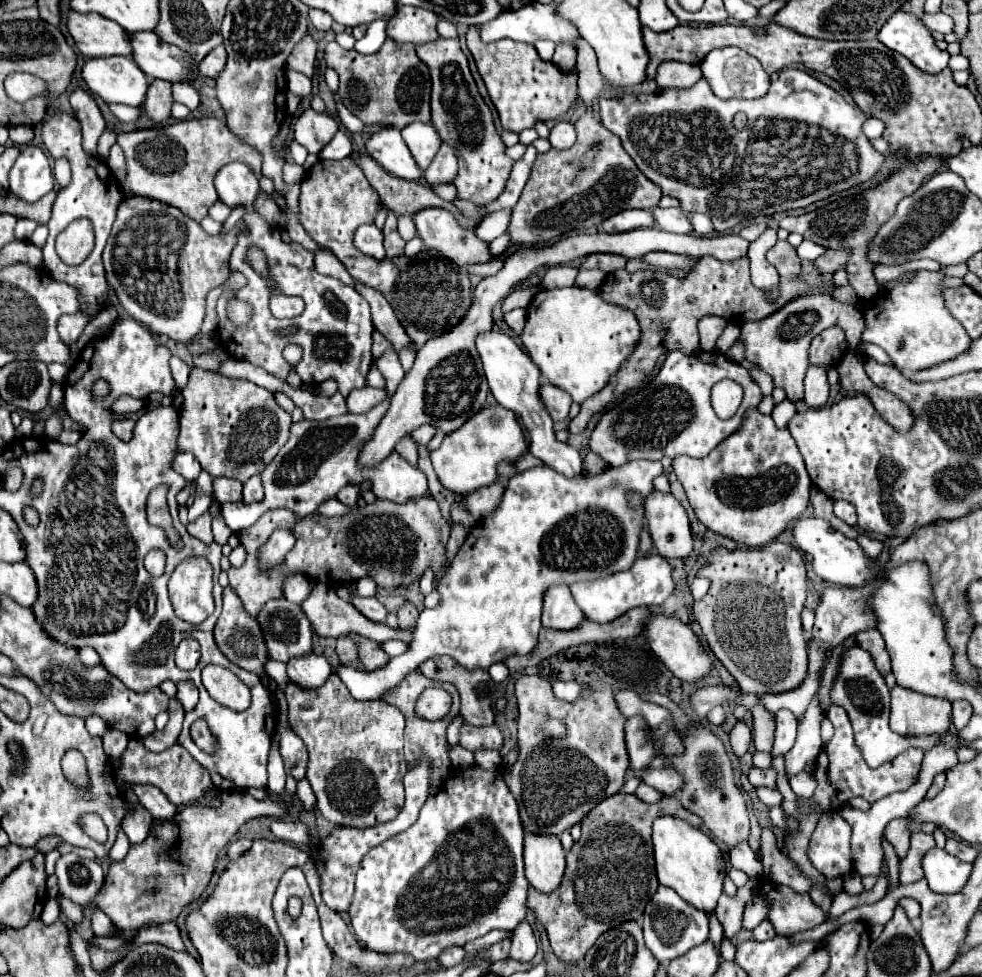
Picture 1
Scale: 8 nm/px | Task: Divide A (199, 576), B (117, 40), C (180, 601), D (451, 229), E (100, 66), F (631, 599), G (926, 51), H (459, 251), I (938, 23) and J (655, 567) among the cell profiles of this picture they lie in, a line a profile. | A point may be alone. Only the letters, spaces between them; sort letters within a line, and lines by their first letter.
A C
B
D H
E
F J
G
I

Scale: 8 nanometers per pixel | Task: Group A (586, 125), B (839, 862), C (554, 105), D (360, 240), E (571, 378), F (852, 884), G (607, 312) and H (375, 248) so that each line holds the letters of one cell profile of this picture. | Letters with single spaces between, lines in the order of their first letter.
A
B
C
D H
E G
F

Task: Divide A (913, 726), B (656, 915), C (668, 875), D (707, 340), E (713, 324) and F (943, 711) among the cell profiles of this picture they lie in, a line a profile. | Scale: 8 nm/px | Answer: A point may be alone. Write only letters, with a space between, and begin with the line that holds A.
A F
B
C
D E

